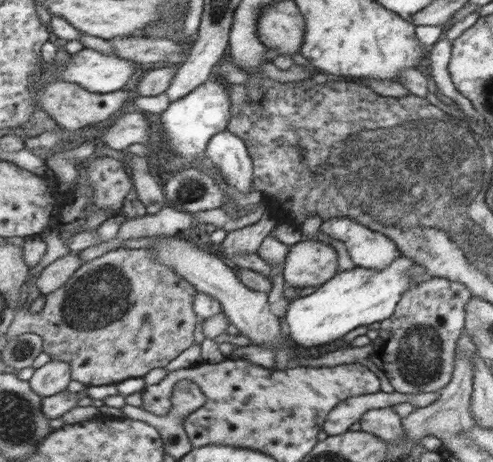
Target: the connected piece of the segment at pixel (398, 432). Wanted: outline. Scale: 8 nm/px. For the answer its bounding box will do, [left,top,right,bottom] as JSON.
[359,407,407,446]

